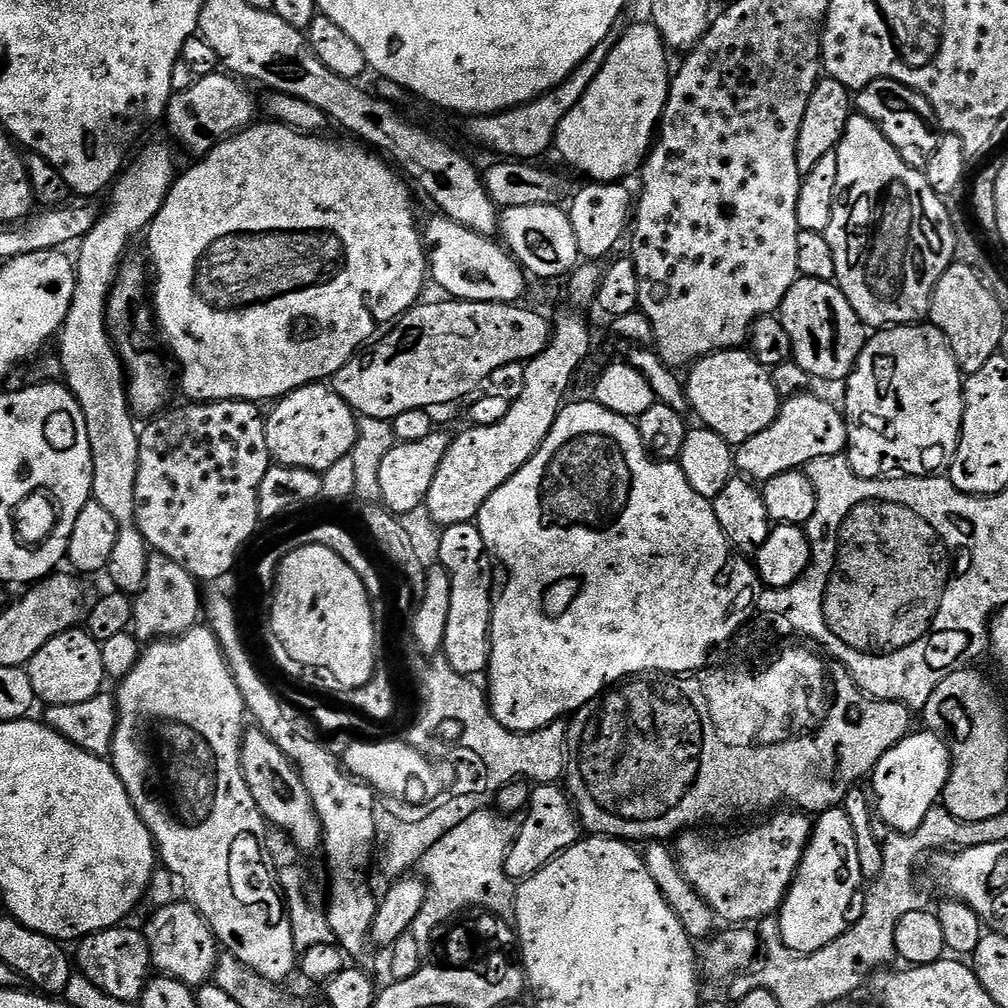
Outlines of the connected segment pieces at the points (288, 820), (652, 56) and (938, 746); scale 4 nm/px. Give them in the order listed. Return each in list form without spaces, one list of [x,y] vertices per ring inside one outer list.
[[[255,726],[243,733],[240,761],[246,786],[250,786],[250,794],[254,794],[254,802],[265,821],[269,825],[277,824],[282,831],[288,832],[289,838],[298,847],[319,849],[322,844],[320,816],[292,761],[285,758],[282,750],[278,750],[278,746],[274,746],[274,742],[270,742],[270,738],[266,738],[266,734]]]
[[[651,22],[632,24],[621,31],[620,36],[614,41],[610,54],[598,70],[594,82],[582,94],[578,106],[562,118],[556,131],[554,141],[555,151],[560,151],[560,156],[572,168],[588,175],[592,182],[620,182],[632,171],[641,167],[642,161],[647,157],[658,132],[660,117],[664,114],[664,107],[668,101],[668,85],[670,83],[670,68],[668,72],[669,49],[658,30]]]
[[[915,732],[903,736],[893,748],[886,750],[886,754],[882,754],[882,758],[876,763],[875,770],[870,773],[875,811],[878,816],[880,811],[881,818],[889,824],[892,832],[918,830],[918,826],[922,826],[922,818],[926,818],[926,814],[930,814],[930,810],[937,807],[938,801],[943,797],[944,787],[952,773],[952,750],[949,741],[943,735],[935,736],[932,732]]]

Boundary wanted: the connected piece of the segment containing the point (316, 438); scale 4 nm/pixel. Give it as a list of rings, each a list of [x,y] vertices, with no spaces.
[[[317,382],[296,388],[280,397],[271,408],[264,429],[269,457],[276,464],[322,474],[330,470],[338,458],[349,455],[355,446],[357,415],[327,383]]]

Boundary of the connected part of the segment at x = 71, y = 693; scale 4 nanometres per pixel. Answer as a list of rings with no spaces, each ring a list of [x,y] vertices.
[[[87,630],[63,632],[50,638],[50,642],[46,642],[46,646],[34,654],[26,671],[37,701],[45,700],[43,703],[48,706],[86,702],[86,698],[94,698],[101,692],[106,683],[101,641],[93,638]]]

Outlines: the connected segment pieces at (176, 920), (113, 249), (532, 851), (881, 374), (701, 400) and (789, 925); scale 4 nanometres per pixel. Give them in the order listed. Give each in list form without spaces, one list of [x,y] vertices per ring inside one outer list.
[[[176,898],[171,904],[156,908],[142,931],[152,955],[152,967],[157,973],[173,976],[189,986],[203,986],[213,979],[222,948],[205,922],[204,916],[187,899]]]
[[[160,142],[148,145],[132,163],[121,173],[111,189],[110,202],[104,212],[97,217],[97,222],[87,235],[79,241],[78,258],[76,257],[76,282],[74,297],[71,299],[70,310],[64,319],[63,326],[58,333],[58,354],[60,366],[64,374],[65,387],[74,393],[79,405],[82,406],[83,417],[86,418],[87,436],[90,438],[92,456],[92,495],[93,501],[105,507],[120,524],[118,540],[114,544],[110,562],[106,569],[111,584],[117,591],[134,596],[144,585],[145,570],[148,565],[149,549],[141,532],[137,530],[136,503],[134,502],[134,486],[137,480],[138,446],[140,445],[139,431],[135,417],[128,403],[126,370],[124,363],[113,344],[107,325],[106,305],[108,295],[115,284],[119,267],[126,253],[128,240],[136,233],[140,233],[151,224],[158,210],[164,205],[165,198],[172,186],[178,167],[174,164],[174,154],[171,148]]]
[[[559,783],[536,784],[528,800],[528,813],[518,824],[516,839],[508,848],[504,869],[514,882],[531,878],[542,866],[546,866],[558,853],[565,852],[581,839],[582,829],[575,807],[565,789]]]
[[[931,322],[889,326],[877,331],[875,335],[864,345],[862,354],[856,359],[852,373],[848,375],[846,381],[846,387],[848,389],[844,392],[842,411],[844,419],[848,422],[848,447],[846,449],[846,455],[850,466],[854,470],[854,474],[858,474],[867,480],[879,480],[893,474],[930,476],[943,473],[951,465],[952,459],[956,457],[956,447],[960,441],[960,427],[964,421],[964,380],[962,379],[960,367],[956,364],[952,347],[948,345],[948,340],[942,334],[942,330],[938,330]]]
[[[729,350],[727,352],[712,352],[709,356],[702,356],[686,372],[686,391],[688,393],[688,406],[701,425],[717,432],[723,440],[733,446],[746,443],[754,434],[762,434],[766,426],[774,422],[780,413],[782,397],[778,390],[774,390],[771,371],[763,368],[748,350]]]
[[[837,806],[819,813],[812,826],[812,837],[800,859],[800,868],[778,909],[784,945],[802,956],[822,950],[822,946],[830,946],[834,938],[848,929],[864,883],[862,866],[858,862],[858,842],[847,812]]]

